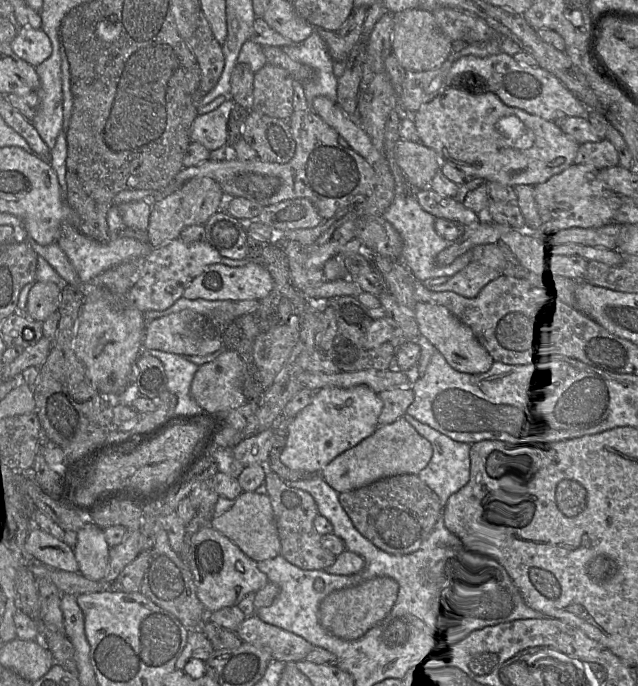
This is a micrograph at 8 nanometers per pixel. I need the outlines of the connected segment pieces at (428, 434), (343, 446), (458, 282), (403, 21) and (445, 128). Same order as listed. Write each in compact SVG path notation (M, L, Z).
M405 414L406 421L425 439L427 439L433 448L431 460L425 468L418 474L418 478L426 484L438 497L444 506L450 495L464 487L470 478L470 447L468 443L457 442L431 428L430 426L419 422L412 416Z
M366 386L324 387L315 391L312 402L299 412L287 427L287 442L281 462L294 470L320 473L333 459L355 447L378 428L383 403Z
M472 260L467 267L449 277L445 283L425 287L433 292L452 291L466 298L474 298L486 284L501 275L501 270L489 268L478 260Z
M408 9L394 15L392 53L406 71L427 71L441 66L451 55L452 41L438 26L432 11Z
M448 87L413 115L421 143L433 149L441 163L450 163L470 177L507 186L537 185L574 164L580 144L553 121L511 107L492 92L471 94Z

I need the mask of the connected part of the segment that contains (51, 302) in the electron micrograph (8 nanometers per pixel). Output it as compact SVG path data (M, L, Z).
M35 281L29 291L26 314L35 321L44 322L58 311L61 289L52 282Z

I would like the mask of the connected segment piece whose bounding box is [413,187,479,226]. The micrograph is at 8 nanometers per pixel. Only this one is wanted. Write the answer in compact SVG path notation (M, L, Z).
M429 187L415 189L413 193L422 209L436 218L457 221L465 226L479 221L475 212L455 198L442 196Z

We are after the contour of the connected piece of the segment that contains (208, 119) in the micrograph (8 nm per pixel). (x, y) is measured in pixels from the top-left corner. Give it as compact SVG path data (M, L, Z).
M228 98L215 110L198 114L191 127L190 140L213 151L228 144L228 120L235 102Z

